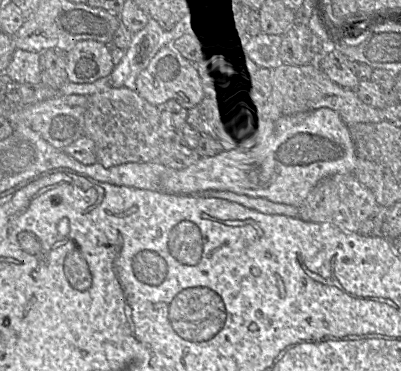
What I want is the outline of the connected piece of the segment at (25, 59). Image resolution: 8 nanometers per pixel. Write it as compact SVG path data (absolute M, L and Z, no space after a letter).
M15 49L4 71L5 77L16 84L40 82L39 53Z

